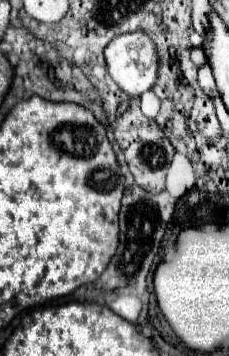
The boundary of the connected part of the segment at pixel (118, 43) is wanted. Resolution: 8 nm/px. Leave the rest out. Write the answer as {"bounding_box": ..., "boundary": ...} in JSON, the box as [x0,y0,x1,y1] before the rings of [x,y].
{"bounding_box":[105,31,157,95],"boundary":[[[143,31],[117,37],[105,47],[109,77],[127,95],[149,91],[157,79],[155,45]]]}

